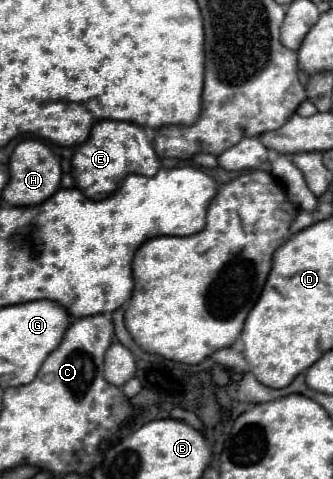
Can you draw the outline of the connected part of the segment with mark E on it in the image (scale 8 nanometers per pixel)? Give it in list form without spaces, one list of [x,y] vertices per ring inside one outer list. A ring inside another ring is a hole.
[[[103,120],[97,122],[91,130],[87,142],[77,146],[73,156],[71,176],[75,178],[75,186],[87,194],[87,198],[103,200],[107,194],[113,194],[125,176],[141,174],[141,176],[155,176],[161,168],[159,156],[155,154],[151,142],[147,140],[141,126],[133,122],[117,122],[117,120]]]

